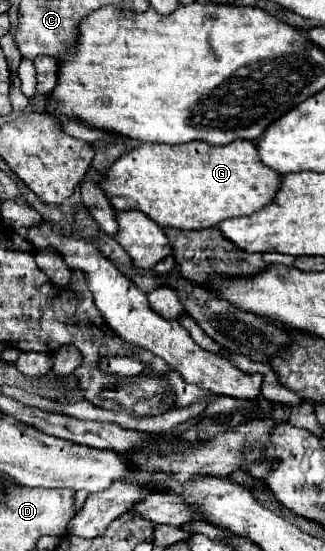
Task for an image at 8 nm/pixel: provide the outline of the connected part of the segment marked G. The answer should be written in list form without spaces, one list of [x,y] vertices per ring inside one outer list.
[[[191,141],[185,145],[141,143],[137,149],[125,153],[121,161],[109,169],[101,181],[111,205],[121,211],[137,209],[151,217],[159,227],[175,229],[205,229],[233,217],[253,215],[261,211],[281,189],[281,175],[261,163],[253,141],[233,141],[229,145],[209,145],[203,141]]]

